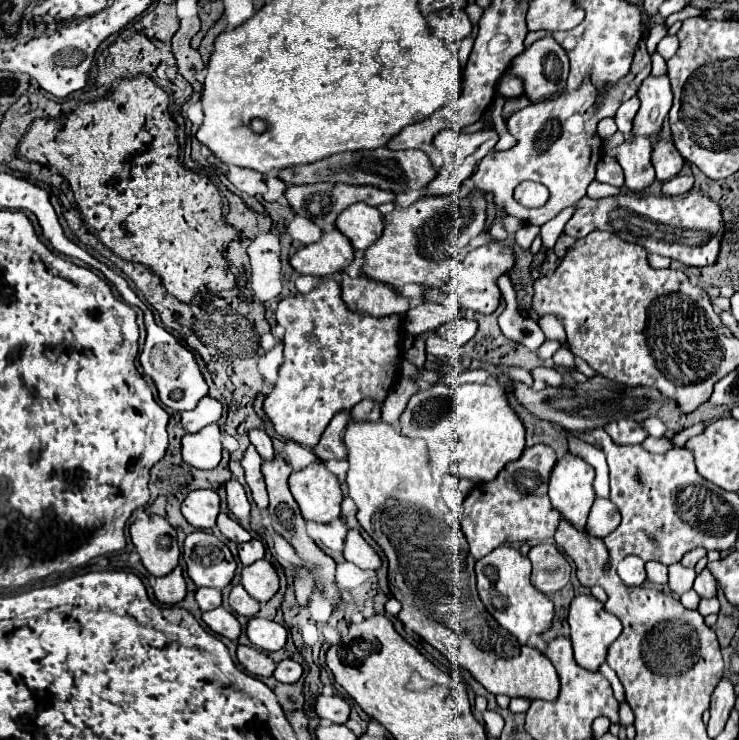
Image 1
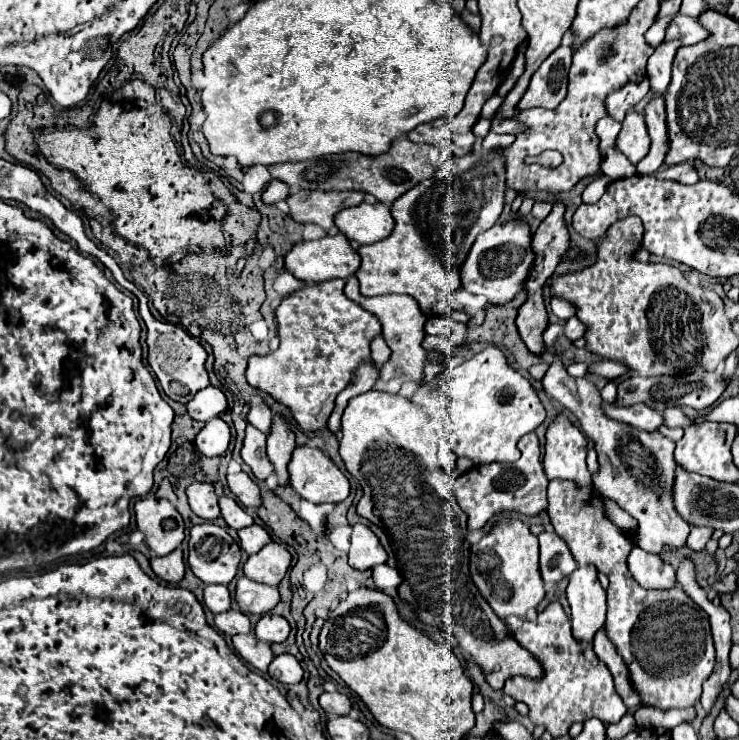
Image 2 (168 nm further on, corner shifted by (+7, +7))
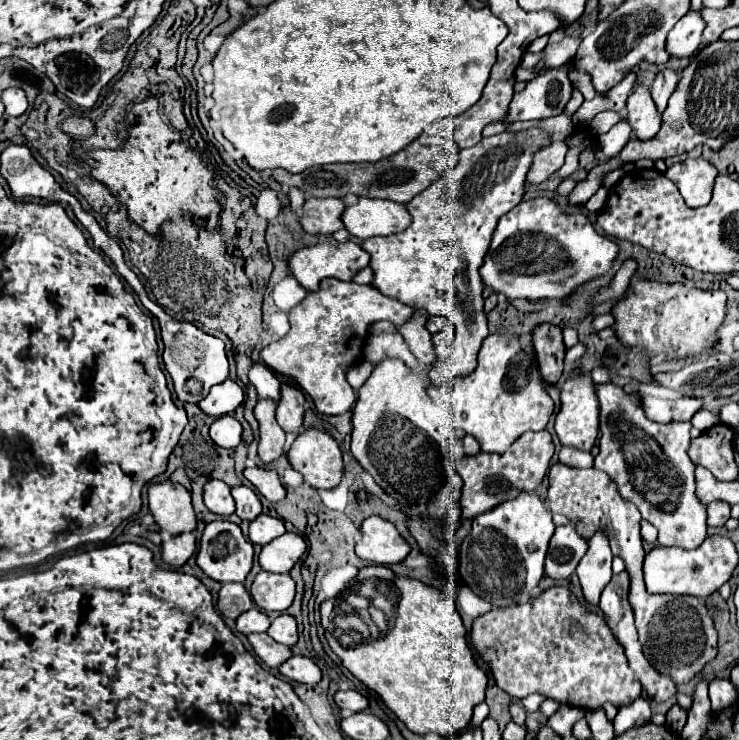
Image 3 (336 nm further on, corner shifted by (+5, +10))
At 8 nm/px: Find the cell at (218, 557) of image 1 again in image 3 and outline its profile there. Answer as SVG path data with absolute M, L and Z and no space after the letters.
M215 520L209 522L203 530L201 542L199 542L199 552L197 552L197 566L217 582L243 582L245 576L249 574L253 564L253 544L243 538L241 528L233 522L227 520Z

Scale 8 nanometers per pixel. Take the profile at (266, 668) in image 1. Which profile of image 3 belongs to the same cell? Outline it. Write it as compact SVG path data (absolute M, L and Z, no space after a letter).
M249 634L247 640L253 646L253 652L259 656L259 660L263 664L267 664L269 668L277 668L281 662L291 658L291 650L287 646L275 642L267 634Z

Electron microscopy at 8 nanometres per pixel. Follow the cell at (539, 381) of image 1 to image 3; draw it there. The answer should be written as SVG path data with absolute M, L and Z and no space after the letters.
M595 384L599 402L599 454L595 468L605 472L617 486L617 492L627 502L633 502L641 516L659 532L661 546L681 546L693 550L707 536L707 512L695 498L695 466L687 458L687 442L691 440L689 422L651 422L635 396L625 394L619 386Z

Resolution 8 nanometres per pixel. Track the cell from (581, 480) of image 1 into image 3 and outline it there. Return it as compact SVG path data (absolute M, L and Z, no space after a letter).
M573 374L569 382L561 388L561 410L555 418L555 432L561 442L561 446L571 446L581 452L591 452L595 438L599 434L599 404L595 402L595 390L591 378L583 378L579 374Z

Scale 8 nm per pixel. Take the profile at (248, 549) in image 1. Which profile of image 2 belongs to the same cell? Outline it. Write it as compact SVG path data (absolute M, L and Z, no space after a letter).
M249 525L245 529L239 529L239 545L249 555L261 551L267 543L271 543L271 535L261 525Z

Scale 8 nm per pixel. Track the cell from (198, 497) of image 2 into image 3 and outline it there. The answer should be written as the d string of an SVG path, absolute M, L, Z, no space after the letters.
M209 480L203 486L203 502L213 514L219 514L219 516L229 516L235 512L231 488L227 484L223 484L221 480Z

